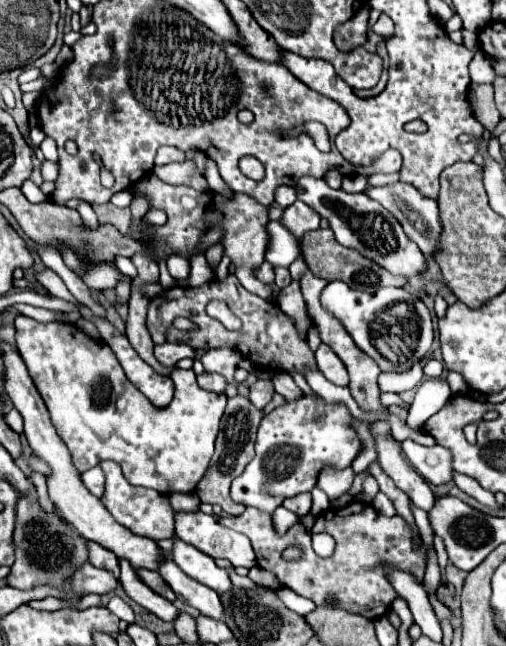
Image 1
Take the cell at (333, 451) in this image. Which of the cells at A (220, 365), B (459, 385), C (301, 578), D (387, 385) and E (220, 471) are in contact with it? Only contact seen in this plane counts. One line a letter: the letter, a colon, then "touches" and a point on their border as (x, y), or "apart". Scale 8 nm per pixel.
A: apart
B: apart
C: touches (259, 509)
D: apart
E: touches (246, 466)

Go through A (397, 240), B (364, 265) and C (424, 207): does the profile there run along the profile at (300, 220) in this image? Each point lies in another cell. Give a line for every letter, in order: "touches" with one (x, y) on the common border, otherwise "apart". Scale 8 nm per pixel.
A: touches (311, 207)
B: touches (307, 232)
C: apart

